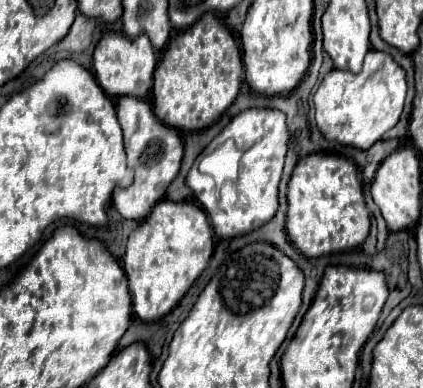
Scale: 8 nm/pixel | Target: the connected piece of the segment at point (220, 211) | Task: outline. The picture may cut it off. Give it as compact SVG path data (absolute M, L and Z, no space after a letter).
M247 109L241 111L237 117L231 119L231 123L207 145L207 149L201 153L209 155L217 147L221 147L227 139L235 139L237 147L247 147L241 157L239 175L235 181L223 183L223 187L217 187L213 177L199 173L197 165L201 159L197 159L185 179L187 187L195 193L197 201L203 205L205 213L209 215L211 227L217 237L221 239L233 239L247 235L253 229L259 229L265 225L279 209L279 181L283 173L287 143L289 143L289 131L285 125L285 115L277 109Z

